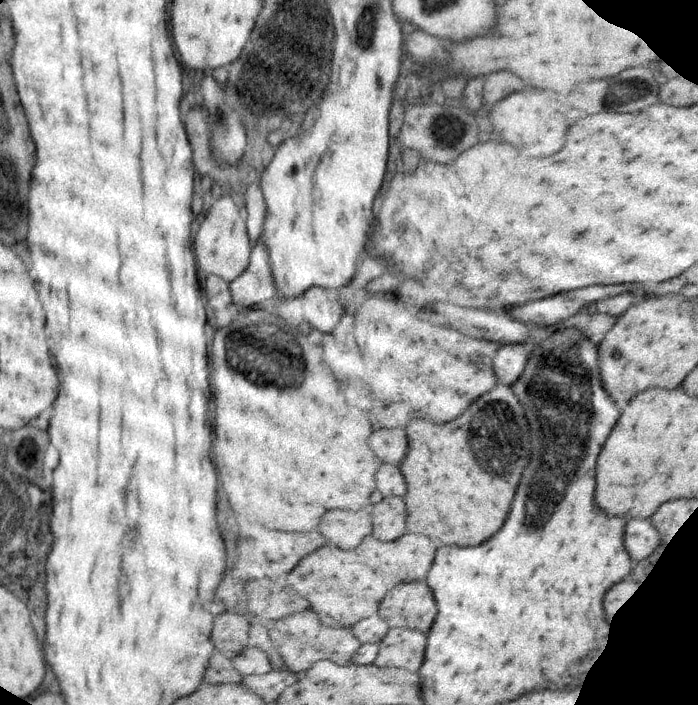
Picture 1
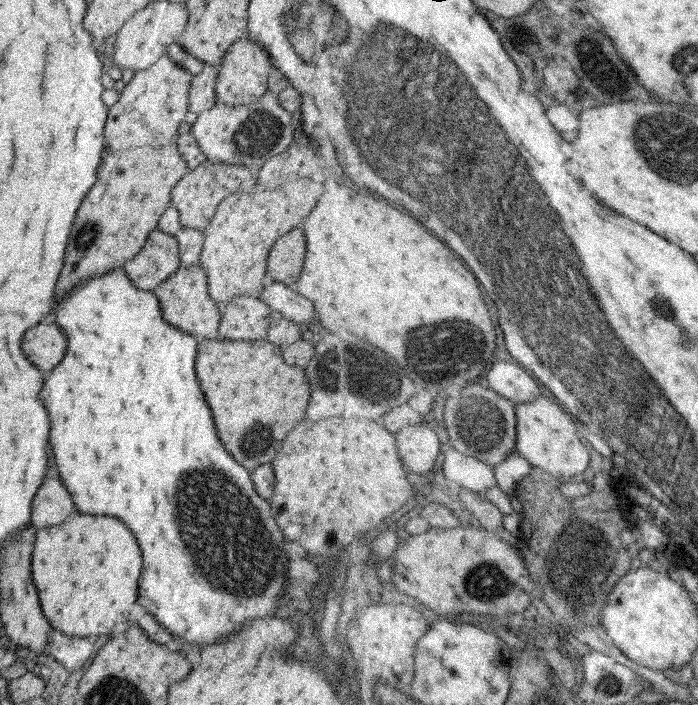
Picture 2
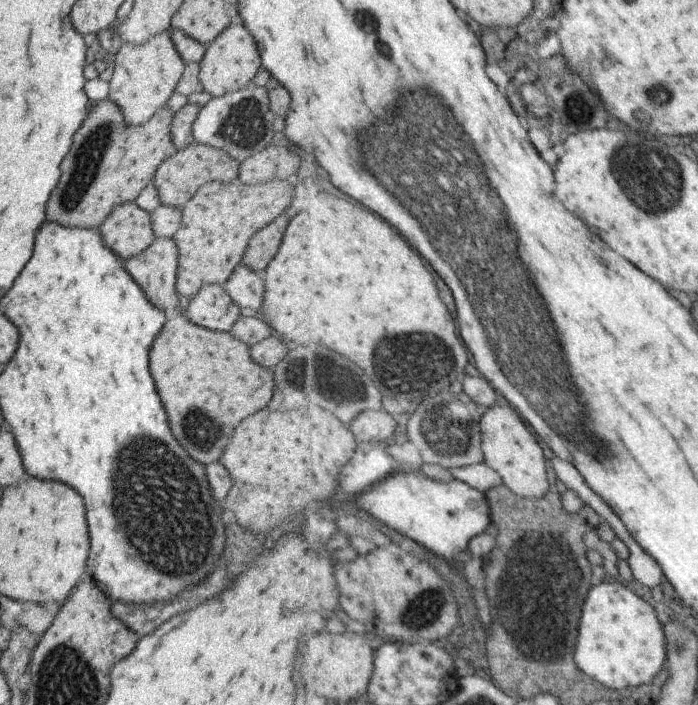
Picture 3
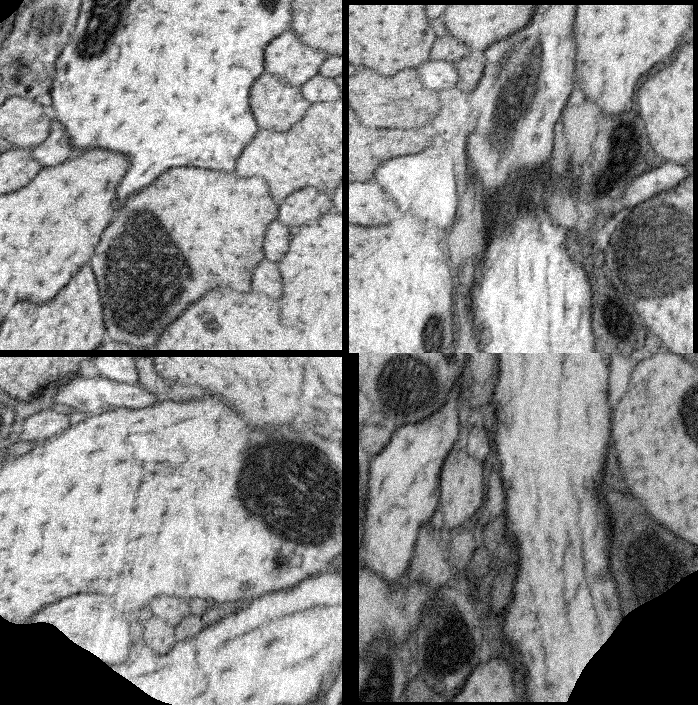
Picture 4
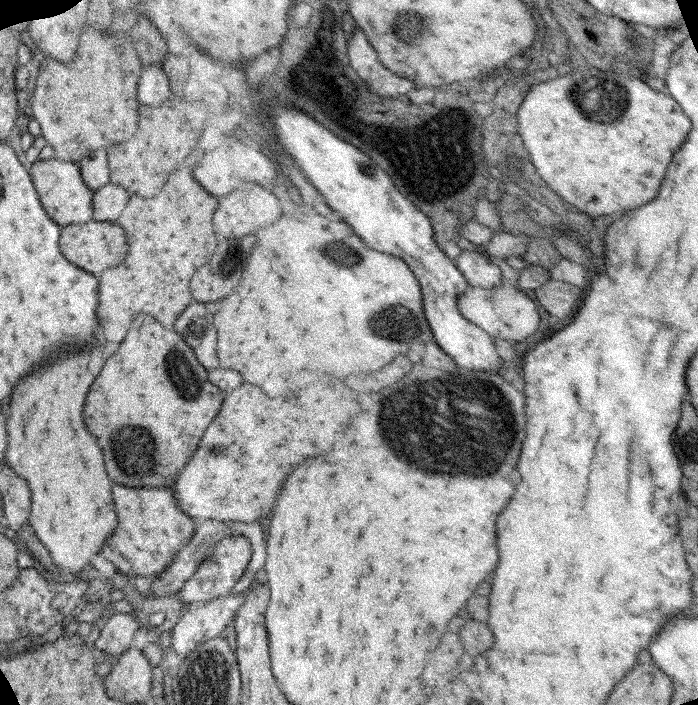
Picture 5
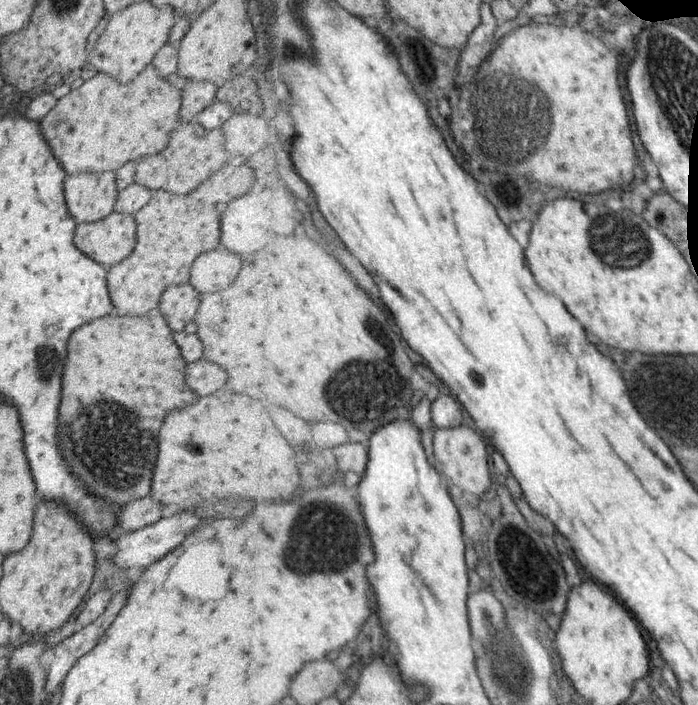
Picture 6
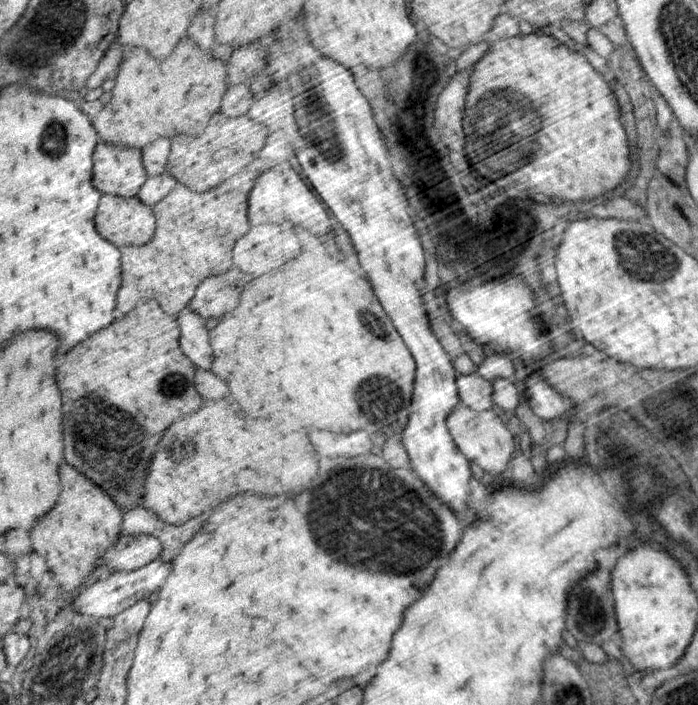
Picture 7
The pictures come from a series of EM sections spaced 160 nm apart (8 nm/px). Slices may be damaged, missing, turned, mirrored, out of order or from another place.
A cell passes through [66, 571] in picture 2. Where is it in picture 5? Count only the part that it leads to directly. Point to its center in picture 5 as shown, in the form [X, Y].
[62, 465]

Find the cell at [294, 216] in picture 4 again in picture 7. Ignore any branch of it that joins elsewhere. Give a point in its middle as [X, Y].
[216, 296]

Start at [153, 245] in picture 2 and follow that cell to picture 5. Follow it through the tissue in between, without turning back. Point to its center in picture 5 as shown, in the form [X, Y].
[64, 197]

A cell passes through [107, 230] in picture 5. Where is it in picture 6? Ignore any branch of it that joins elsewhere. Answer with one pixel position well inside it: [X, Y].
[112, 239]

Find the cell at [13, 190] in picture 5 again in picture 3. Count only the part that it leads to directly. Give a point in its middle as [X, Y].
[78, 396]

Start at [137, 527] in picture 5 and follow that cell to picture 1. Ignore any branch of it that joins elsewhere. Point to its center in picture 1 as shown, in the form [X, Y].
[659, 342]

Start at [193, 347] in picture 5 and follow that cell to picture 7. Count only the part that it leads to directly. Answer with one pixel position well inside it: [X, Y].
[194, 345]

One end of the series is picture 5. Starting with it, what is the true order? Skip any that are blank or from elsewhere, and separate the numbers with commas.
5, 7, 4, 6, 1, 3, 2

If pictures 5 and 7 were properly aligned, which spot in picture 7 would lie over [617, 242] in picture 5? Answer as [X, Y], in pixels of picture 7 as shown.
[611, 401]

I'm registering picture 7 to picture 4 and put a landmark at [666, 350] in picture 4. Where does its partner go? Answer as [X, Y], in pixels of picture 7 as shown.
[577, 206]

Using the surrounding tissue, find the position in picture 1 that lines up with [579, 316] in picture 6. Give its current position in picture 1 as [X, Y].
[40, 305]

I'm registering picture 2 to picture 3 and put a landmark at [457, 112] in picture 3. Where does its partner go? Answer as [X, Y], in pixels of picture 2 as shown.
[470, 97]

